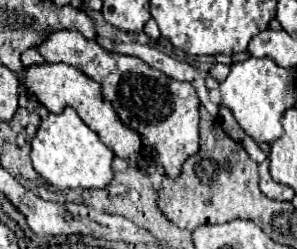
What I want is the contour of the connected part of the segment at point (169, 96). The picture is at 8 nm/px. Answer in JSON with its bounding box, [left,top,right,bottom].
[38,30,200,178]

